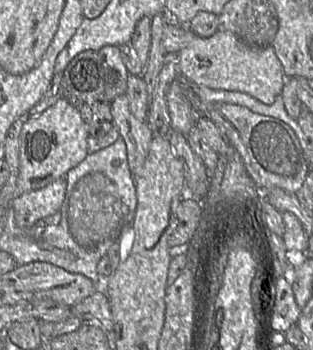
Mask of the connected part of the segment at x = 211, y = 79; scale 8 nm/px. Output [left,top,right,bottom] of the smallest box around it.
[179,29,286,104]

